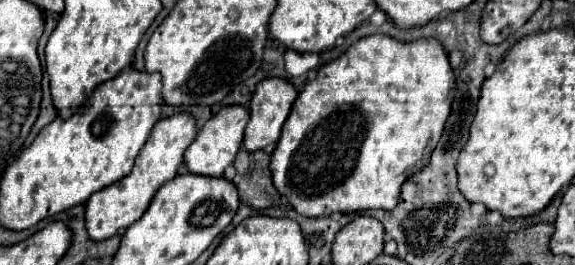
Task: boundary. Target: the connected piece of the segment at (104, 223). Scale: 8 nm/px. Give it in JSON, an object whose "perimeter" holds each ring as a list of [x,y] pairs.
{"perimeter":[[[177,112],[173,116],[161,118],[155,124],[145,148],[139,152],[131,174],[107,188],[95,192],[87,200],[85,226],[87,226],[89,236],[93,240],[107,240],[115,234],[121,234],[127,226],[131,226],[135,220],[139,220],[143,216],[143,212],[147,210],[147,206],[151,204],[155,192],[177,174],[179,166],[183,166],[183,154],[193,144],[195,138],[197,138],[197,124],[189,112]]]}

